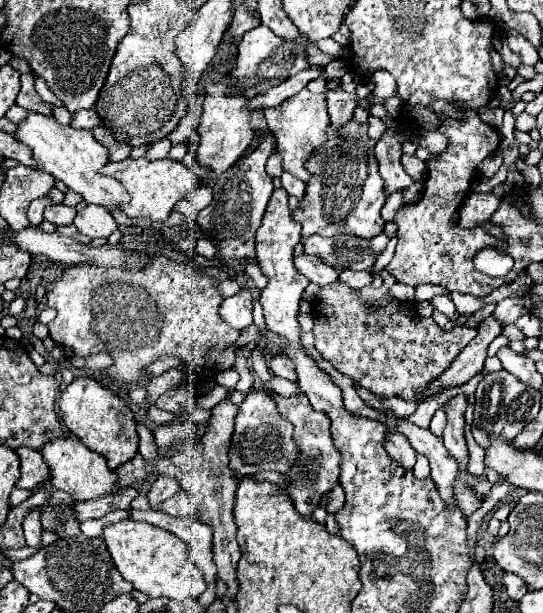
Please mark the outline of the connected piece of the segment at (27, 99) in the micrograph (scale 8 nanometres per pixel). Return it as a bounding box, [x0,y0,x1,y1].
[17,74,53,114]

